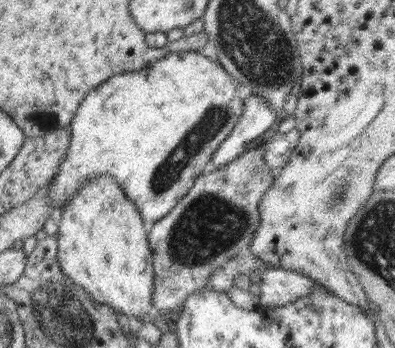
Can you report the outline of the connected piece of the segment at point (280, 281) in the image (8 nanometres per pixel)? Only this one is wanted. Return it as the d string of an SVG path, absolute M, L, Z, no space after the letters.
M266 267L261 274L260 306L284 306L312 292L318 284L309 276L282 268Z

